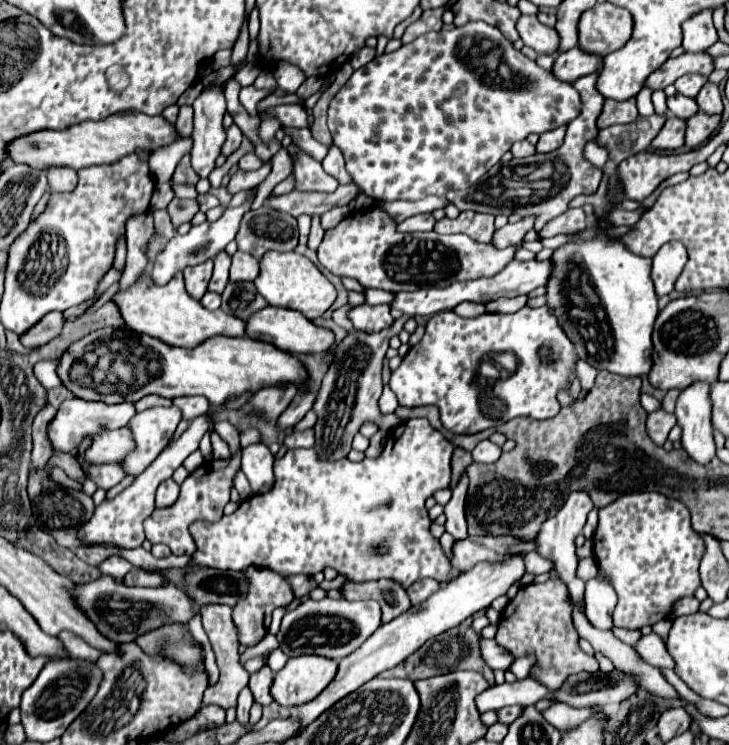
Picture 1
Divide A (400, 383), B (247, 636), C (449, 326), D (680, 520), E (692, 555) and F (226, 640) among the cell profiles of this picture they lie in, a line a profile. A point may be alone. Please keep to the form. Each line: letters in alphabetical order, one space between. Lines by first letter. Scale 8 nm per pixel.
A C
B
D E
F

